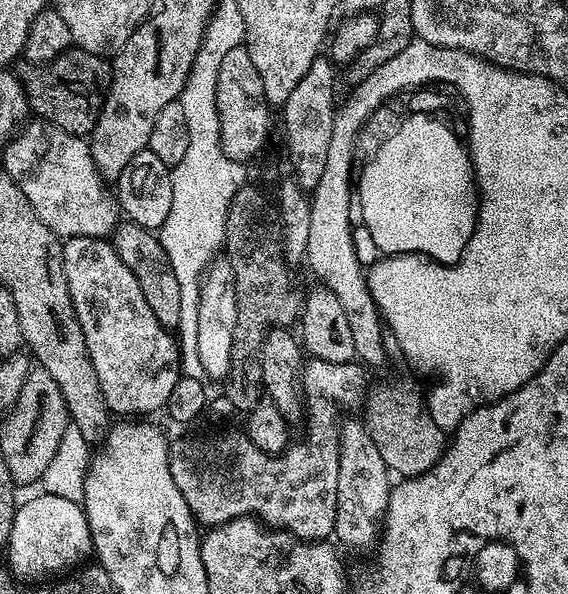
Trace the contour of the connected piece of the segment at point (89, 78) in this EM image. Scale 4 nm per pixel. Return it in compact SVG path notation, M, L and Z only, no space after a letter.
M72 48L52 62L36 64L20 61L17 73L30 113L36 119L53 124L70 134L87 136L101 116L101 108L111 87L111 68L112 63L104 55Z

